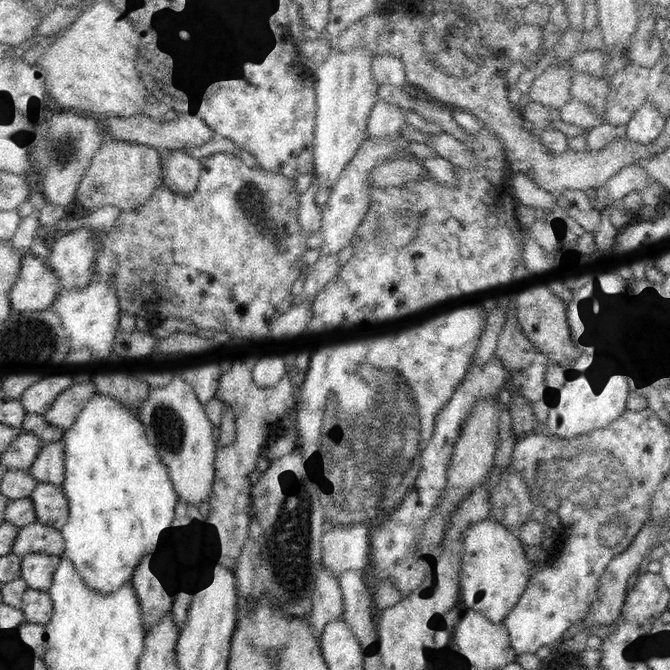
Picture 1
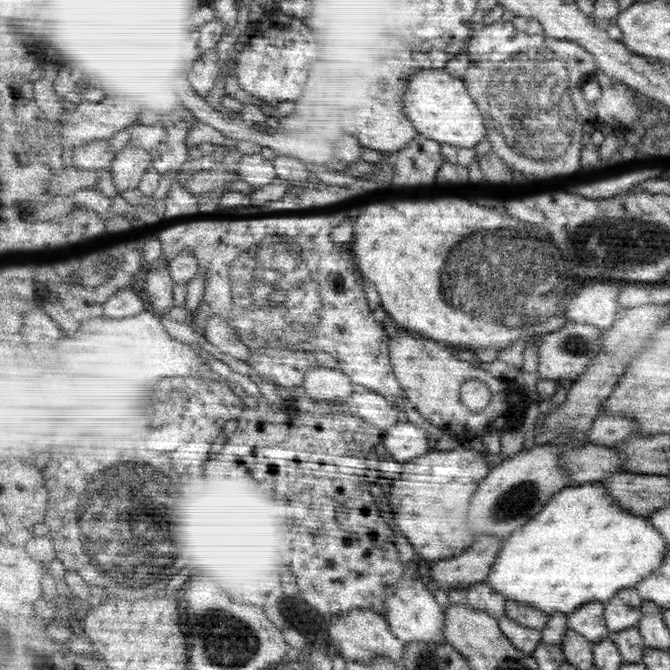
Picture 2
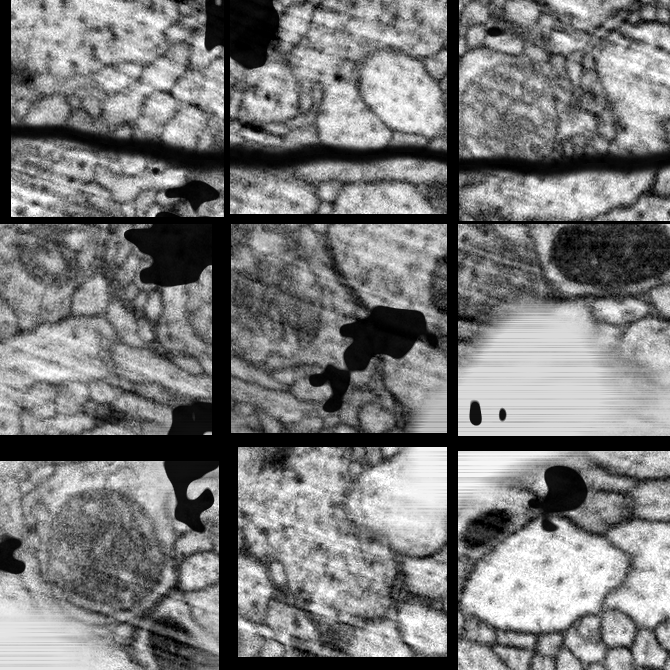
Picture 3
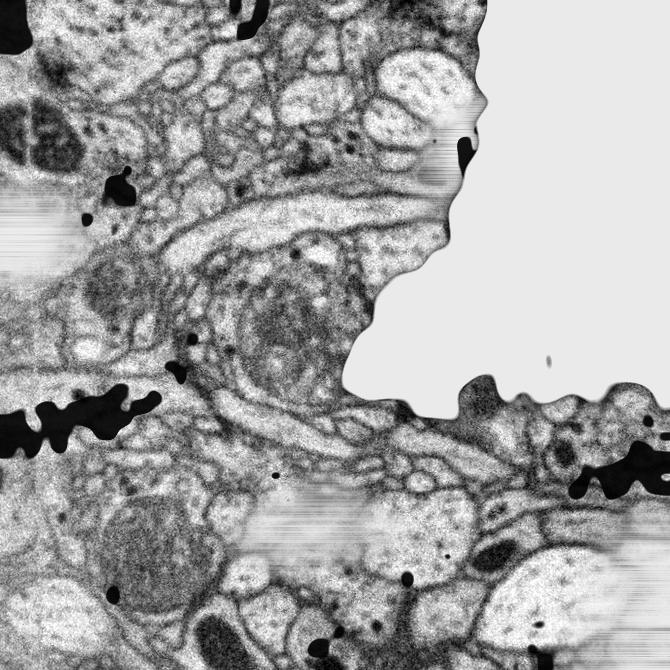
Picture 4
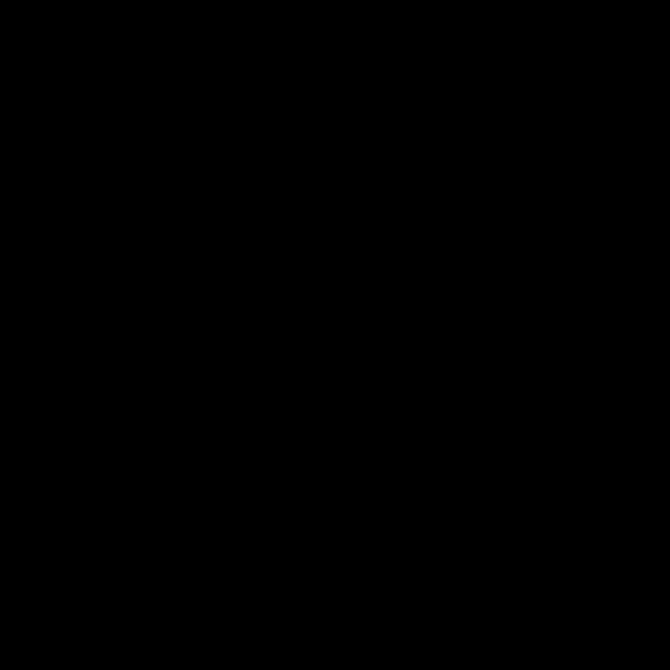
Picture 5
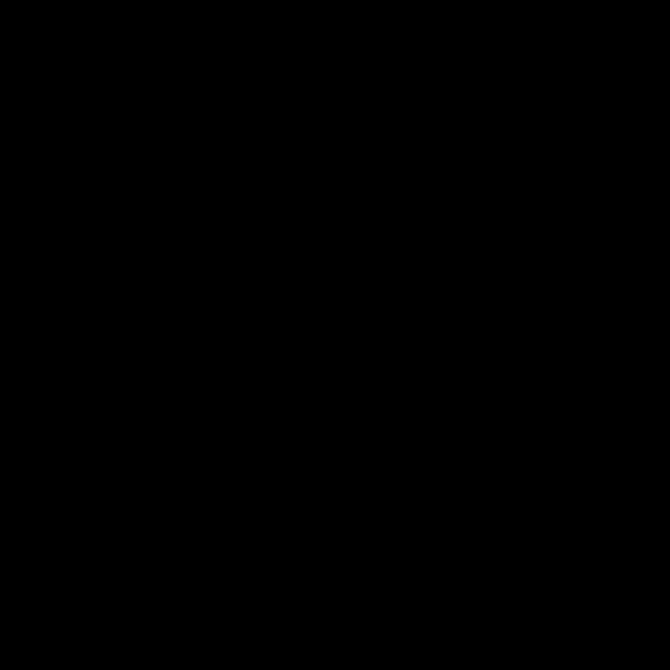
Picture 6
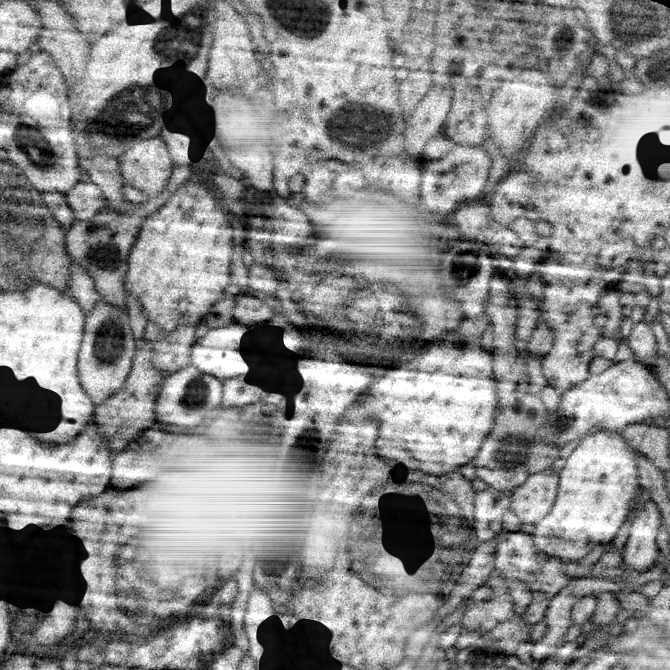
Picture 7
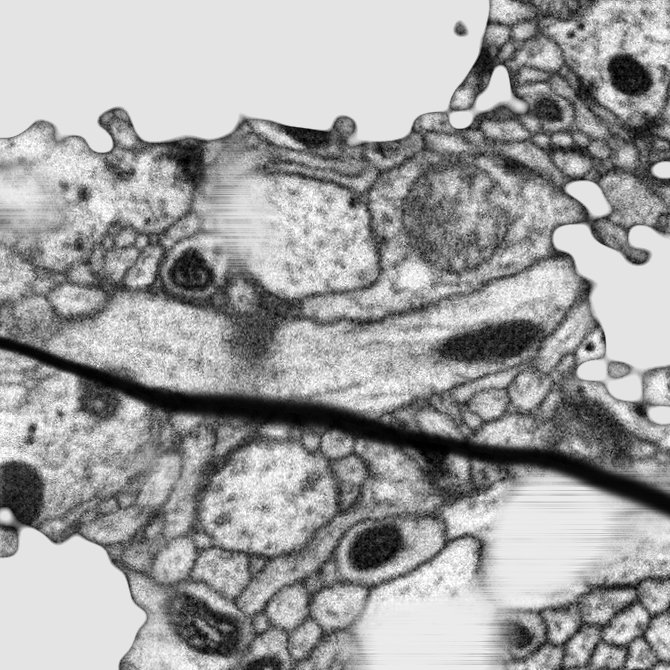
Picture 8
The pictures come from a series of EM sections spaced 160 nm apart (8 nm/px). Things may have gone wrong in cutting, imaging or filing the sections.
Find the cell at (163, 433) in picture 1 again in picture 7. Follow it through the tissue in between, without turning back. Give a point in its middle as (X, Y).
(105, 358)

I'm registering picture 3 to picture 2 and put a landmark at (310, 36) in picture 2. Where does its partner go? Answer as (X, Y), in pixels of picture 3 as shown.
(288, 43)

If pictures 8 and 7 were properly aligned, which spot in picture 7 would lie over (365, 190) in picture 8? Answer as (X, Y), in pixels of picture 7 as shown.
(468, 467)

